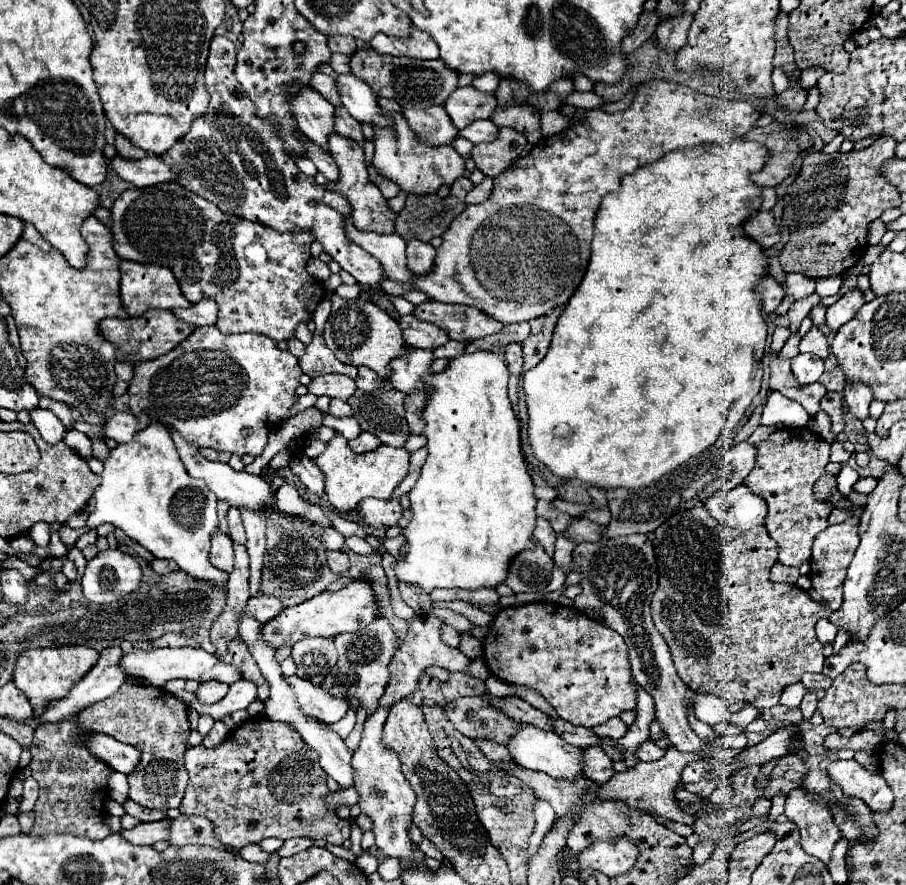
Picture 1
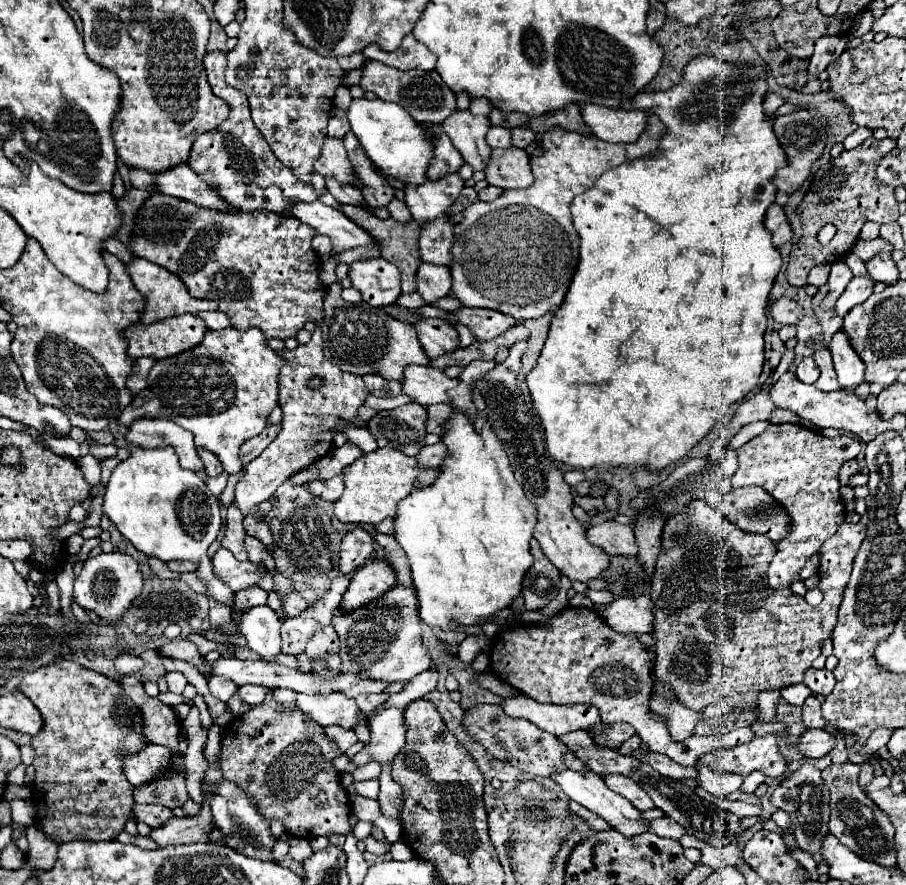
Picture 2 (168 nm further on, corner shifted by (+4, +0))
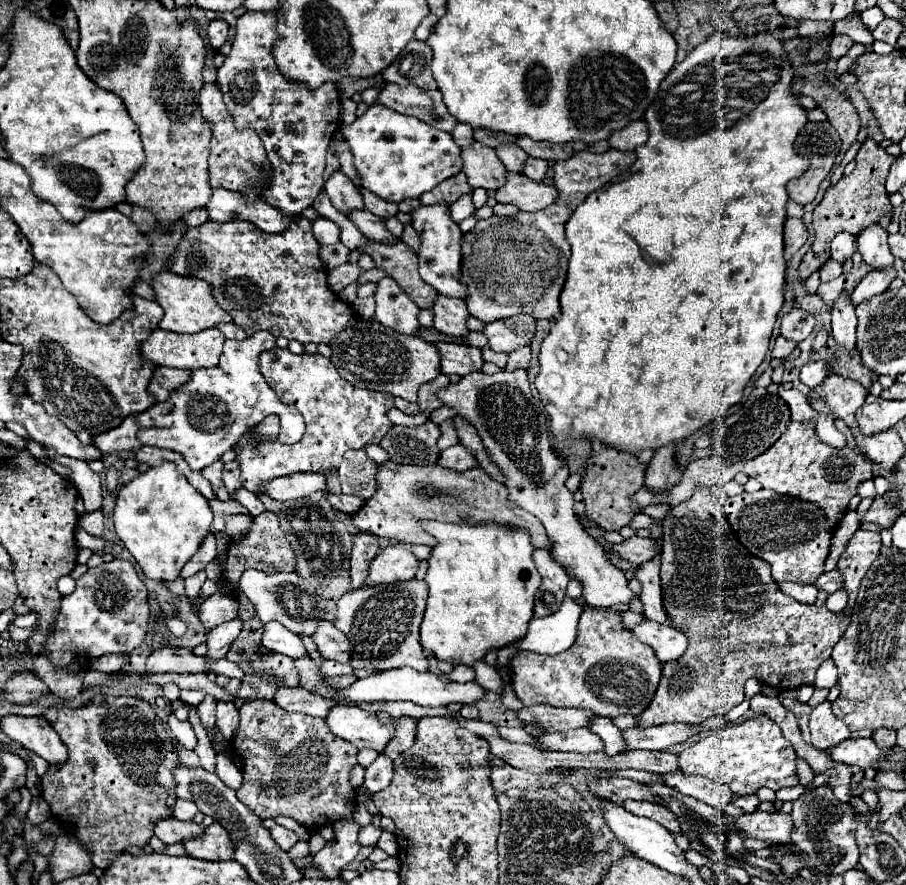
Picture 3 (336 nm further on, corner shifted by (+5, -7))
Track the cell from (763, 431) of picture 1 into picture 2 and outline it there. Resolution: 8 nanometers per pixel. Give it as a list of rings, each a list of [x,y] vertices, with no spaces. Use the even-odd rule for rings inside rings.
[[[736,450],[727,451],[725,458],[720,463],[720,467],[726,476],[730,477],[734,475],[738,469],[738,458]]]

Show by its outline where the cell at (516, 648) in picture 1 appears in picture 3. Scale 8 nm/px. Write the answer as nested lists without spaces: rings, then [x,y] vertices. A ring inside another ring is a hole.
[[[587,608],[579,620],[575,644],[561,654],[545,656],[519,652],[511,660],[511,688],[525,704],[549,704],[555,708],[589,708],[601,716],[641,714],[655,696],[661,664],[653,650],[639,642],[621,622],[619,610]]]

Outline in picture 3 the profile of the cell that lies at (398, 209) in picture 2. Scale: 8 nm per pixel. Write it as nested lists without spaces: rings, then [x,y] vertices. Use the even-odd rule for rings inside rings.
[[[409,224],[405,226],[401,240],[403,240],[415,254],[419,252],[419,234],[415,234],[415,228],[413,228],[413,226],[409,226]]]

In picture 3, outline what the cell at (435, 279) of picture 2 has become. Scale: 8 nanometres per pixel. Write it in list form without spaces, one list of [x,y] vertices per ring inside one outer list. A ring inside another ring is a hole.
[[[437,296],[433,314],[435,314],[435,328],[439,332],[447,336],[455,336],[455,338],[463,338],[469,334],[469,328],[467,328],[469,312],[463,300]]]

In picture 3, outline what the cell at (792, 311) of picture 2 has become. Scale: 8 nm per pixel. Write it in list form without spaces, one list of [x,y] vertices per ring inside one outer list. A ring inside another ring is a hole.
[[[799,308],[781,318],[781,336],[795,344],[803,342],[813,332],[813,328],[815,328],[815,318]]]

